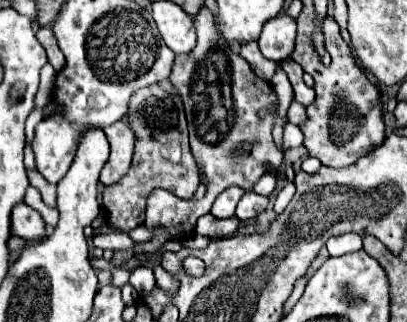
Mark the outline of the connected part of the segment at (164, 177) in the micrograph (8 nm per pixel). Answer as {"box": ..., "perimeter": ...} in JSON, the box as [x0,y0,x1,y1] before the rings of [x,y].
{"box":[103,80,201,232],"perimeter":[[[169,80],[141,88],[133,94],[129,112],[125,114],[131,130],[135,132],[135,154],[129,172],[115,184],[103,190],[103,208],[107,208],[107,224],[129,232],[143,224],[145,202],[153,188],[165,188],[179,198],[193,198],[201,178],[199,168],[189,150],[187,120],[183,100]]]}

